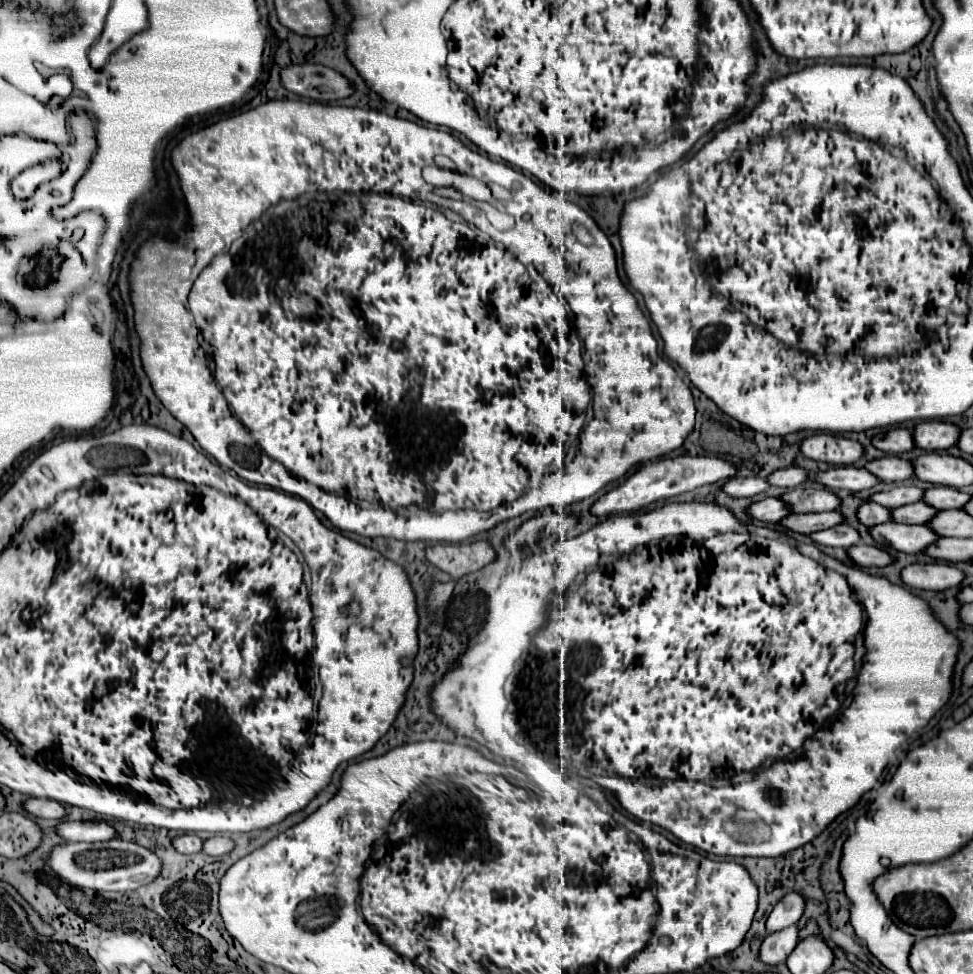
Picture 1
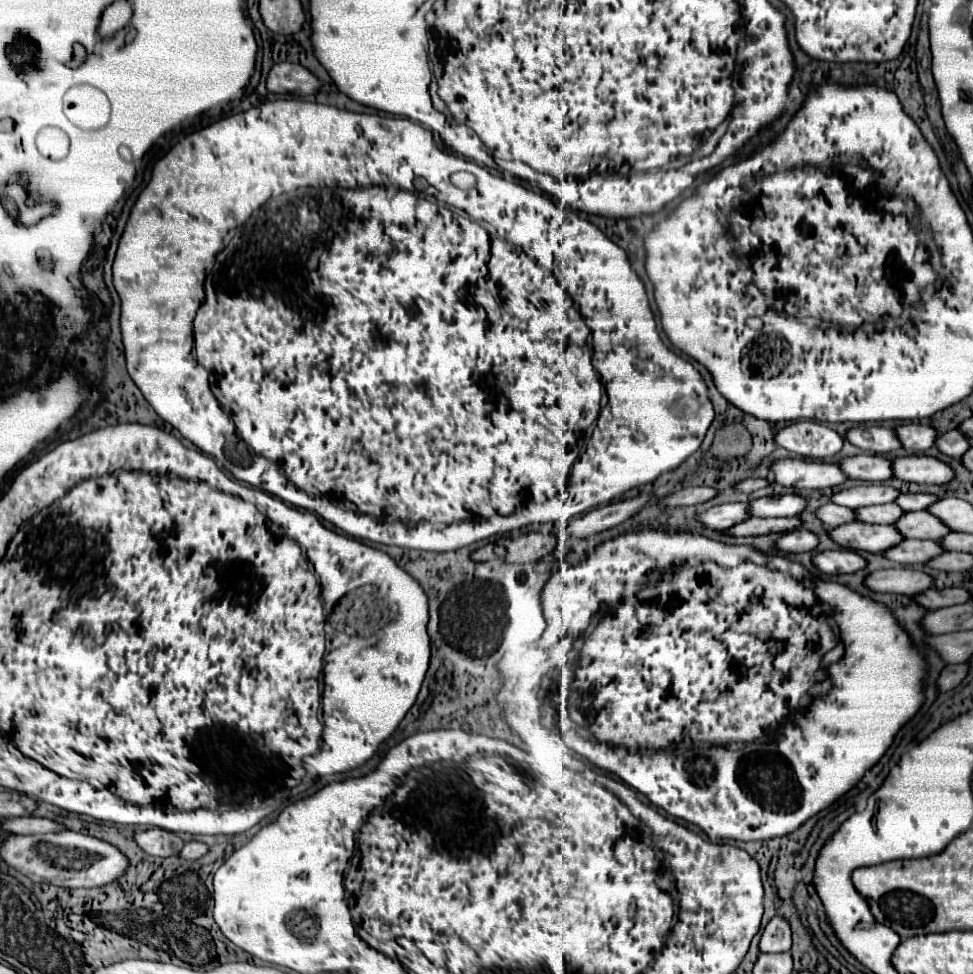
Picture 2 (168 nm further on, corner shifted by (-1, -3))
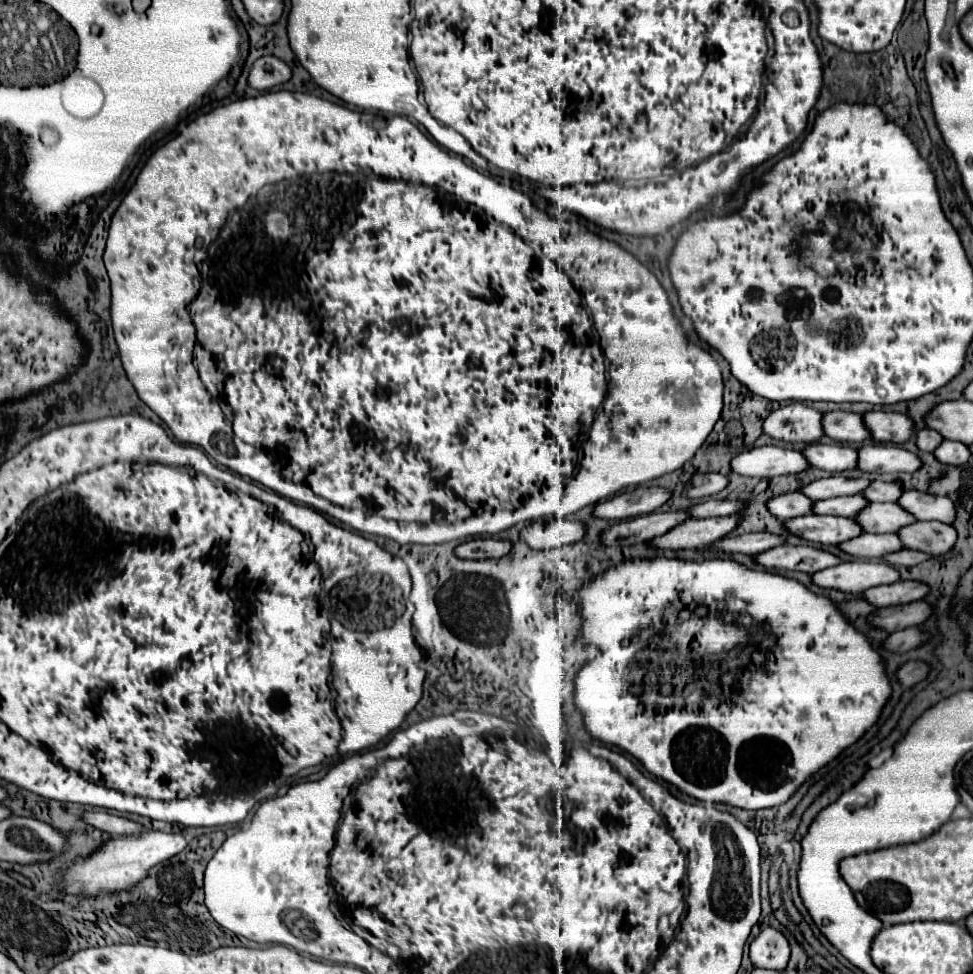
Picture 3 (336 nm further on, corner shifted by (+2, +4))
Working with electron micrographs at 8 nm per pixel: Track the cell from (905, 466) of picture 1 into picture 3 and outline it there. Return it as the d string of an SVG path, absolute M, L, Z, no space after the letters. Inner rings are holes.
M811 444L803 450L809 464L827 472L845 472L857 468L857 448L855 446L837 446L837 444Z

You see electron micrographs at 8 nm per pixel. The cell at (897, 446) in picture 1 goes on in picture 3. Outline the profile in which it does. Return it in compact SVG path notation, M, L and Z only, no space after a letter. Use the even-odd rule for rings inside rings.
M829 412L823 416L823 430L837 442L867 442L873 440L861 414Z

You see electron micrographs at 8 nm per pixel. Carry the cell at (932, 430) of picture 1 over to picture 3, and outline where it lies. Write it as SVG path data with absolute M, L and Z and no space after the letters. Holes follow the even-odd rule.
M873 410L863 414L867 428L873 434L873 440L887 444L903 444L915 436L915 424L899 412Z

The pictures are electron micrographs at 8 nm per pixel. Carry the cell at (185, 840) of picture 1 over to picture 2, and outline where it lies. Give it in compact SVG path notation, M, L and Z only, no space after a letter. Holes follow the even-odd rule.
M166 829L136 831L134 841L142 851L146 851L148 855L156 855L156 857L178 855L178 851L184 847L184 841L176 833L170 833Z

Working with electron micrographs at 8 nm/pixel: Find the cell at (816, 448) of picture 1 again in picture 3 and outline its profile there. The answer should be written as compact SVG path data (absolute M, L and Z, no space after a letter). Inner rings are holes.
M793 402L769 414L763 432L775 440L795 444L815 444L823 436L821 414L801 402Z

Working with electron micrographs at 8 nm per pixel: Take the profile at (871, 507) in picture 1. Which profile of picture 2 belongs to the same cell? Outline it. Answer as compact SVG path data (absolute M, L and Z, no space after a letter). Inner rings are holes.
M834 503L822 505L822 507L816 511L816 517L822 521L824 527L826 527L826 525L828 525L828 527L838 527L838 525L842 525L842 523L854 521L852 509L848 509L848 507L838 507L838 505L834 505Z

